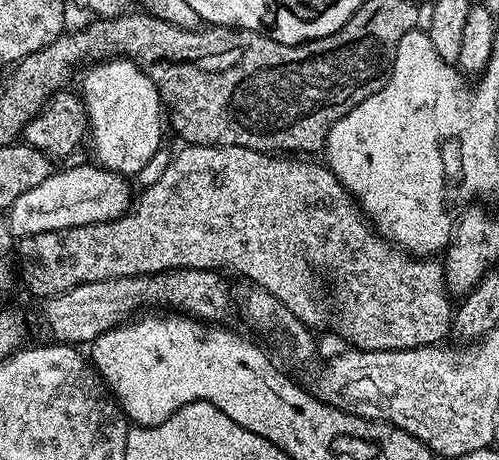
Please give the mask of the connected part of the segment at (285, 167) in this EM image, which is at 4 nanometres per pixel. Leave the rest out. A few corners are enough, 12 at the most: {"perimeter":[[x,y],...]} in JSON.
{"perimeter":[[186,144],[120,218],[17,241],[49,298],[231,268],[363,352],[452,332],[446,269],[310,158]]}

